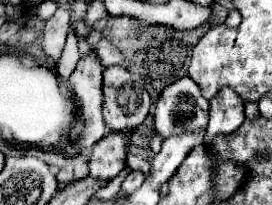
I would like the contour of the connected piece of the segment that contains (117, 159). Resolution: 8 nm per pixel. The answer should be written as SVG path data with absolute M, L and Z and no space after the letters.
M110 131L96 143L96 147L90 153L90 175L98 179L112 179L126 167L126 155L128 155L128 137L130 131Z

